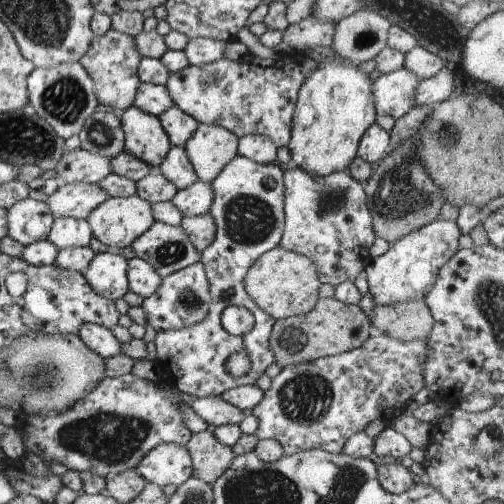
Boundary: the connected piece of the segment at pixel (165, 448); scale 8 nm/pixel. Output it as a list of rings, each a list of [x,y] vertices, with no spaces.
[[[160,443],[144,455],[137,470],[150,483],[179,487],[193,476],[193,460],[186,447],[178,443]]]

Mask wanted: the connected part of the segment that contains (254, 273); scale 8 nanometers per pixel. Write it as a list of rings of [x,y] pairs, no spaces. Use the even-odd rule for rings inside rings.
[[[280,245],[260,256],[245,276],[245,289],[250,298],[275,320],[310,312],[318,302],[318,288],[321,284],[313,260]]]

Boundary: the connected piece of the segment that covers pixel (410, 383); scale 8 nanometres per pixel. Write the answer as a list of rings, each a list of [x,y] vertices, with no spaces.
[[[383,333],[369,337],[360,348],[304,364],[288,365],[271,380],[262,400],[253,408],[253,415],[259,422],[256,436],[259,440],[277,440],[286,456],[312,449],[322,449],[333,455],[342,453],[345,442],[353,434],[362,433],[374,420],[387,419],[392,407],[410,402],[425,387],[423,364],[427,352],[424,341],[405,343]]]

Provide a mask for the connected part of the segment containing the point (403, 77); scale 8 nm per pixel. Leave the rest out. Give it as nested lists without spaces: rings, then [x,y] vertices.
[[[405,67],[387,75],[375,75],[371,97],[377,116],[397,119],[408,113],[416,106],[415,88],[419,82]]]

